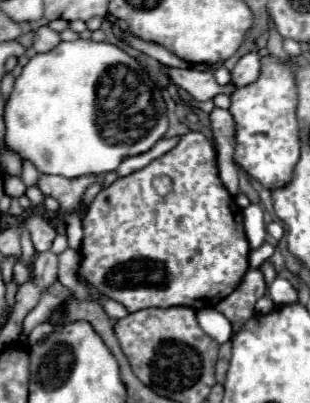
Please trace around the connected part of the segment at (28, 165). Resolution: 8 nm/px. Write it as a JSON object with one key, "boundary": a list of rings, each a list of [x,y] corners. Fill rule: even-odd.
{"boundary":[[[23,161],[23,167],[21,167],[21,179],[23,179],[23,183],[29,187],[29,185],[35,185],[37,183],[37,179],[39,179],[39,171],[37,171],[37,167],[31,163],[31,161]]]}

